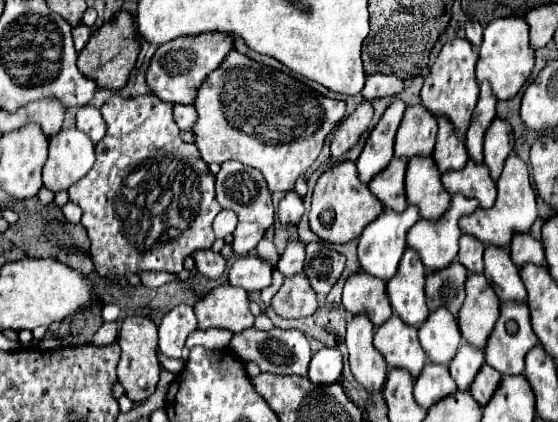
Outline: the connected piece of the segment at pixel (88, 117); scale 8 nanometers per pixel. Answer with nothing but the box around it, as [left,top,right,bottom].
[77,105,107,143]

